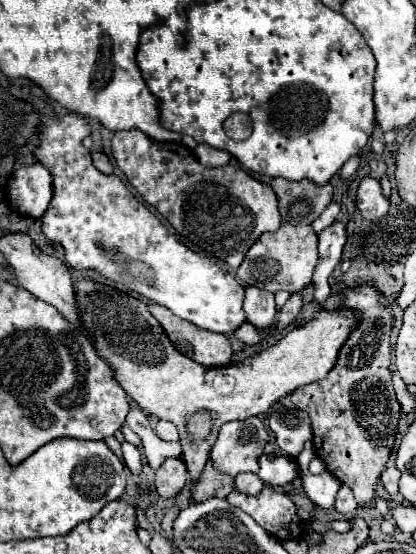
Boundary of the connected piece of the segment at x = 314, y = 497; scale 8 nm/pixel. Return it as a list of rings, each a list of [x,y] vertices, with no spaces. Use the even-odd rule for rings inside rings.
[[[306,442],[302,454],[296,458],[296,462],[298,462],[298,466],[300,466],[300,478],[302,478],[304,490],[306,490],[308,498],[310,498],[316,506],[320,506],[320,508],[330,508],[330,506],[334,506],[336,492],[340,490],[341,482],[328,472],[318,475],[312,474],[309,471],[309,464],[312,458],[314,458],[312,442]]]

